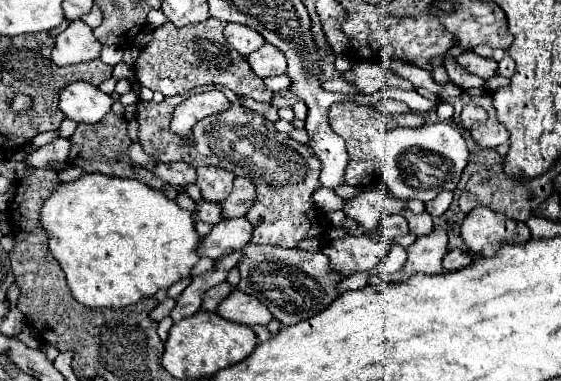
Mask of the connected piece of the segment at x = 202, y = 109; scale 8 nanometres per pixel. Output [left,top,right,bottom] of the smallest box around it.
[171,92,231,146]

